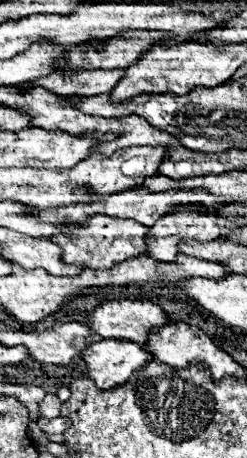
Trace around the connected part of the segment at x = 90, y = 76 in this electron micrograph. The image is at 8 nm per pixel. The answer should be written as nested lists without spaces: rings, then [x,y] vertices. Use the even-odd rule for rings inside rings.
[[[114,69],[114,71],[78,71],[76,75],[68,75],[62,77],[58,73],[52,73],[46,79],[38,79],[34,83],[28,85],[20,85],[20,89],[26,87],[46,87],[48,91],[54,91],[58,95],[98,95],[98,93],[110,93],[110,87],[114,87],[114,83],[118,83],[118,79],[122,79],[122,69]]]

